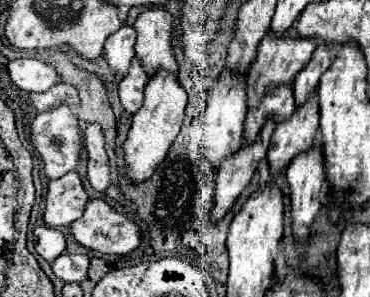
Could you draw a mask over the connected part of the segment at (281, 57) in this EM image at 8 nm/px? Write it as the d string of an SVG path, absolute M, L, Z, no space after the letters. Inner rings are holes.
M268 30L268 36L264 36L264 40L260 40L258 56L248 70L248 108L258 106L266 88L280 84L280 82L294 82L296 72L300 68L304 68L304 64L310 60L314 48L318 46L318 40L312 40L312 38L306 40L304 36L290 36L290 34L296 34L296 32L290 30L282 36L274 36L274 32Z

